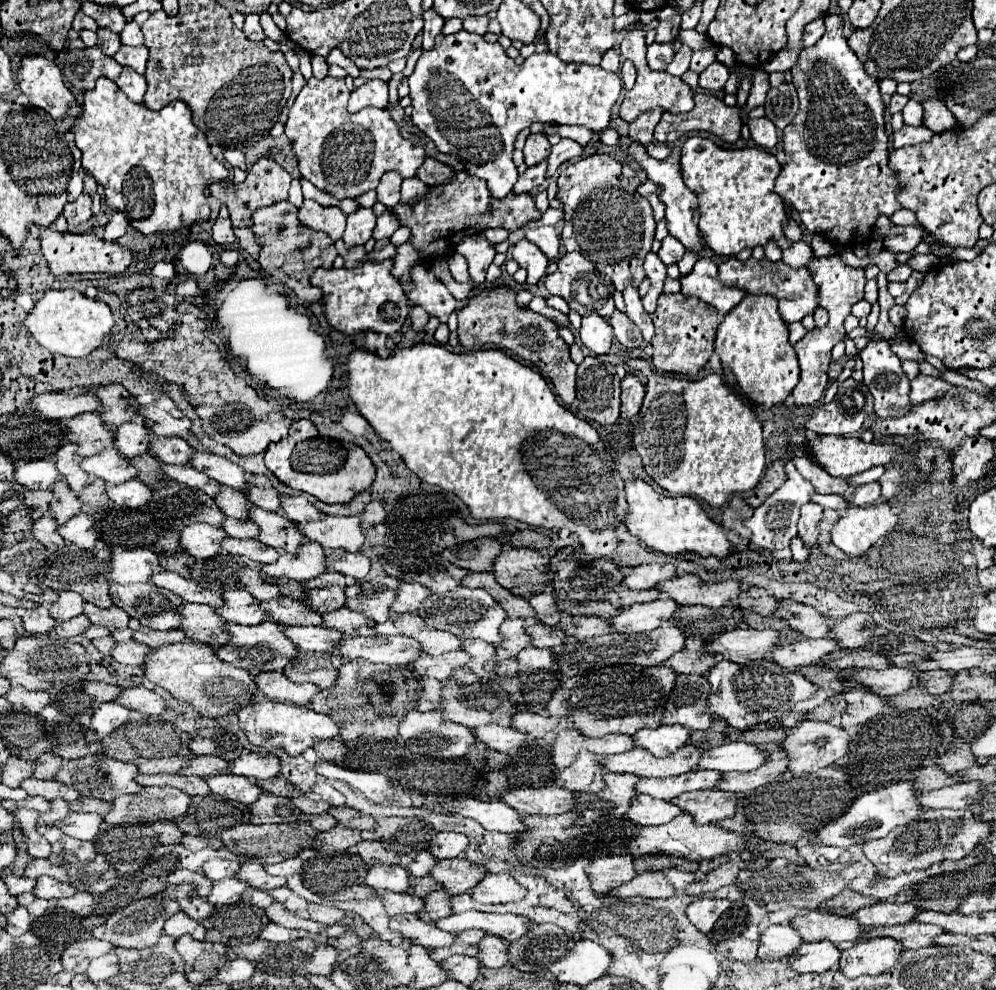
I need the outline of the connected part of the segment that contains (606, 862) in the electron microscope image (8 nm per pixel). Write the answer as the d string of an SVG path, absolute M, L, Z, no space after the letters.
M610 855L610 857L598 857L588 867L592 889L596 893L610 893L618 885L630 881L636 877L634 863L630 855Z

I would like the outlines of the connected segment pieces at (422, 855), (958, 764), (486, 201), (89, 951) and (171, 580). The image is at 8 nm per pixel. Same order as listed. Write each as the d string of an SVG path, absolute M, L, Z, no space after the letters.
M424 849L418 853L418 857L412 863L406 865L406 869L410 869L410 875L414 875L414 877L424 877L424 875L430 875L436 861L438 859L428 849Z
M964 743L958 751L948 751L946 755L942 755L938 759L938 765L946 771L946 773L958 773L968 769L970 765L976 763L976 757L970 751L970 743Z
M460 171L450 185L444 187L432 187L426 197L422 197L418 203L402 205L398 203L392 213L398 215L400 223L412 229L410 243L422 251L426 263L428 259L442 259L452 255L452 239L456 233L476 235L482 229L488 227L504 227L508 231L526 225L532 219L540 219L540 211L534 205L534 199L530 193L516 195L514 191L502 199L496 199L486 189L486 181L480 177L472 177L466 171Z
M95 938L76 941L61 953L63 968L78 974L84 973L88 959L105 955L112 949L113 946L110 943Z
M162 571L154 577L152 581L154 585L158 587L164 587L164 589L170 589L174 591L176 595L180 595L184 601L188 603L206 603L210 607L218 607L218 605L224 605L224 597L222 595L216 595L212 593L210 589L204 589L200 585L196 585L194 581L190 579L184 579L180 577L178 573L170 573L170 571Z

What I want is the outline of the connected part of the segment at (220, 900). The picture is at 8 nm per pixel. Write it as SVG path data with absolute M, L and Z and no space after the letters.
M222 879L218 883L214 883L212 893L208 895L208 901L218 905L234 905L242 899L242 893L248 889L248 883L242 879Z

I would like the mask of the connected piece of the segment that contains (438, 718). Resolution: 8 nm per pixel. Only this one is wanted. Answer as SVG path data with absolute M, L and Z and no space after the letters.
M410 711L400 721L400 737L406 741L406 745L412 749L412 753L434 757L434 759L454 759L464 757L470 747L476 743L476 737L470 727L464 727L460 723L454 723L446 719L440 711Z

